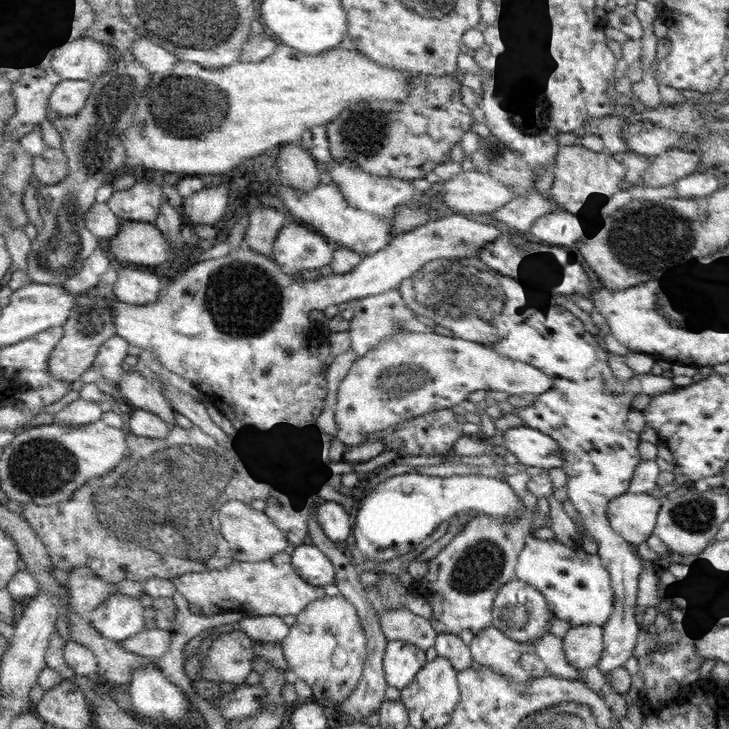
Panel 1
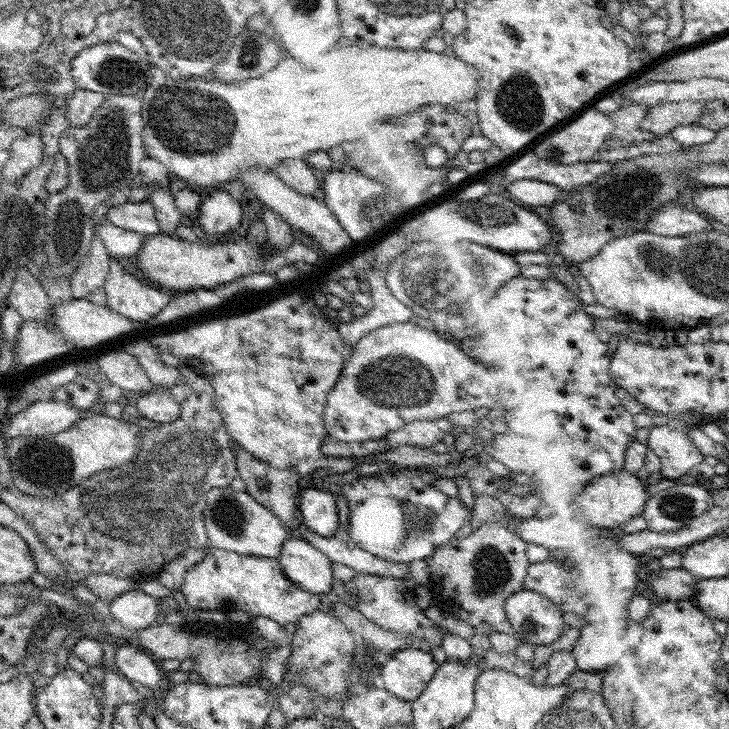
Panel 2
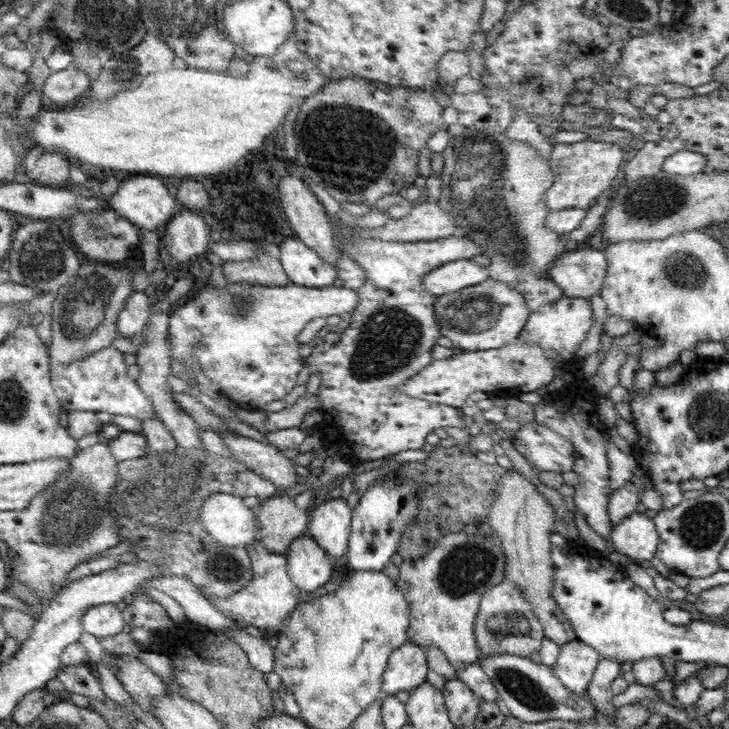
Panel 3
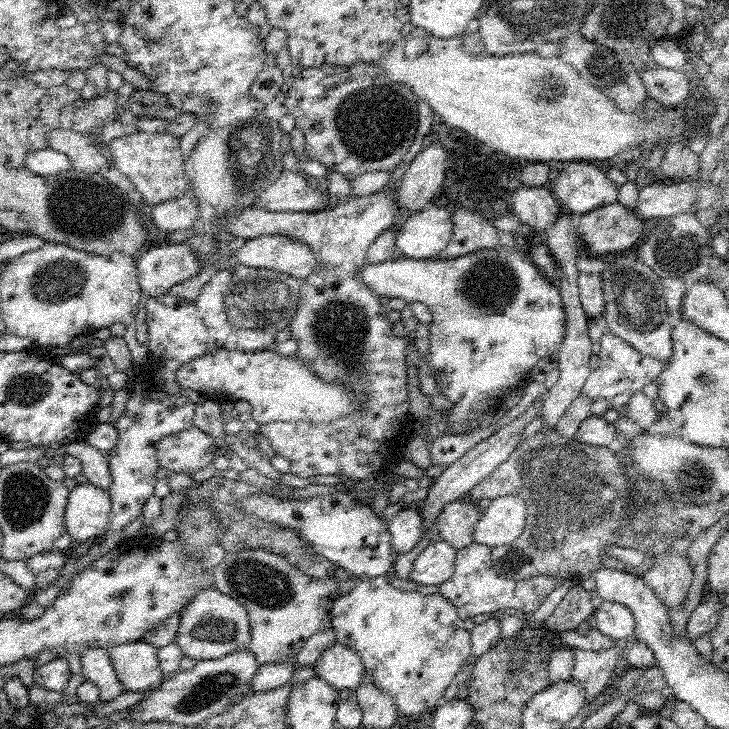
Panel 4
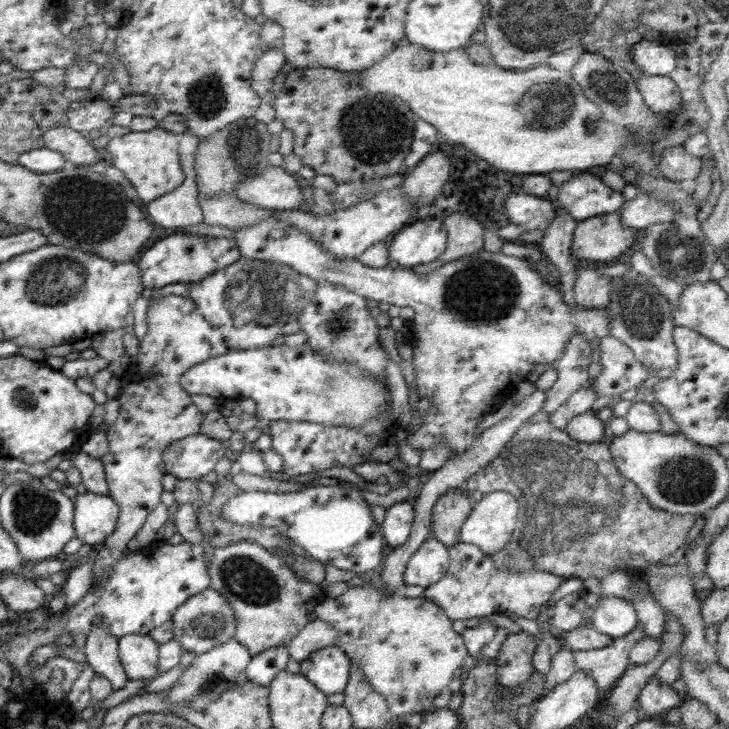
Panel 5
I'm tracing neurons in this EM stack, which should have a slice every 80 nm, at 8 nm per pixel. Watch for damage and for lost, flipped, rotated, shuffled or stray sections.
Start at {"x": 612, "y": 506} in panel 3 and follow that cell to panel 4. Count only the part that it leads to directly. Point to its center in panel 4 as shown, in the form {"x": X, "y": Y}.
{"x": 93, "y": 461}

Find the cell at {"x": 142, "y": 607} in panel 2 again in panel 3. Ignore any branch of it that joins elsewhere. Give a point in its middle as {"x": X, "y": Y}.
{"x": 106, "y": 621}

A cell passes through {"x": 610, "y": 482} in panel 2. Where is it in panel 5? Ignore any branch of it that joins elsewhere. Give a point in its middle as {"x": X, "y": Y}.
{"x": 94, "y": 517}

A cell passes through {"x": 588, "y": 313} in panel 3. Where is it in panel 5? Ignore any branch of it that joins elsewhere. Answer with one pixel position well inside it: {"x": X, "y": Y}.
{"x": 154, "y": 411}

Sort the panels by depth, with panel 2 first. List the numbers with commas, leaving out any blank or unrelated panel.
2, 1, 5, 4, 3

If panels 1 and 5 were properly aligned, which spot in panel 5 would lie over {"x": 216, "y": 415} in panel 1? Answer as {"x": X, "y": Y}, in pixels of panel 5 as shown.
{"x": 513, "y": 404}

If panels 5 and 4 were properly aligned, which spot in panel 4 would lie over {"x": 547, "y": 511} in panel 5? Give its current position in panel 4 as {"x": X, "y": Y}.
{"x": 553, "y": 513}

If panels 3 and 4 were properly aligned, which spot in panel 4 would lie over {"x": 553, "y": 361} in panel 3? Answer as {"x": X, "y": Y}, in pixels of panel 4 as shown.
{"x": 174, "y": 358}

